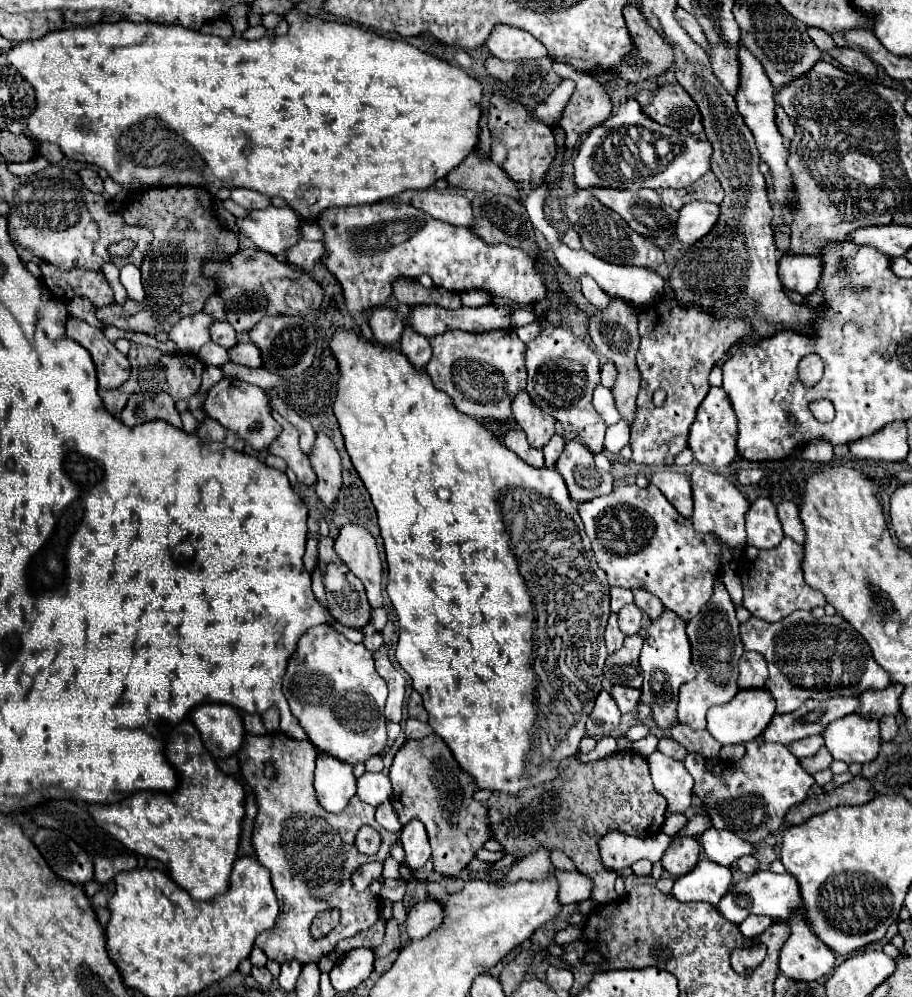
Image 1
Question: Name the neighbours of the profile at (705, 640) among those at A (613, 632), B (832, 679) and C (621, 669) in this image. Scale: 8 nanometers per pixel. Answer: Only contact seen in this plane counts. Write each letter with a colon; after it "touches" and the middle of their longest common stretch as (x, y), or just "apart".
A: apart
B: touches (740, 638)
C: apart

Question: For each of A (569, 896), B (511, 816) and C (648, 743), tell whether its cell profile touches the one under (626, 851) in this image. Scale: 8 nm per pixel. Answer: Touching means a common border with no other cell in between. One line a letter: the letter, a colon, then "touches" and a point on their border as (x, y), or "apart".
A: apart
B: touches (624, 833)
C: apart

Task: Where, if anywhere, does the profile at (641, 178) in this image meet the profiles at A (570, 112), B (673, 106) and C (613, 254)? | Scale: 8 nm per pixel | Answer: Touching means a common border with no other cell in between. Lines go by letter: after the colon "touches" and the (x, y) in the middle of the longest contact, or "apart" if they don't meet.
A: touches (598, 124)
B: touches (650, 118)
C: touches (581, 189)

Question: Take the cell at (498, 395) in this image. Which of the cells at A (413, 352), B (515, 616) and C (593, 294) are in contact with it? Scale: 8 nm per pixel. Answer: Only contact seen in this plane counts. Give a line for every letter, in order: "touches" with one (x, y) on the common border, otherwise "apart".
A: touches (431, 353)
B: touches (451, 398)
C: apart

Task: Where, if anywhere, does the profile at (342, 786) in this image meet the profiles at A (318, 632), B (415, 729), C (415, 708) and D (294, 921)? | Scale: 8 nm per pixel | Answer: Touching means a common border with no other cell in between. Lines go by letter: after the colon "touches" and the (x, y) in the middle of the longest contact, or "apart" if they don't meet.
A: touches (335, 757)
B: apart
C: apart
D: touches (315, 792)

